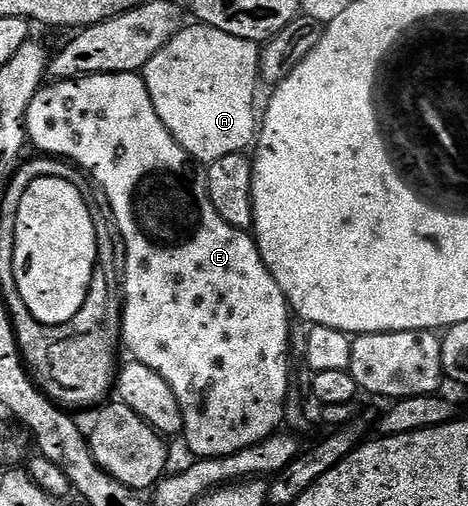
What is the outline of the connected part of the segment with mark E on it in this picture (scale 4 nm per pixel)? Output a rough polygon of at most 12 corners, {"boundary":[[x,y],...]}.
{"boundary":[[145,76],[26,135],[126,244],[122,340],[198,459],[279,432],[292,310]]}

